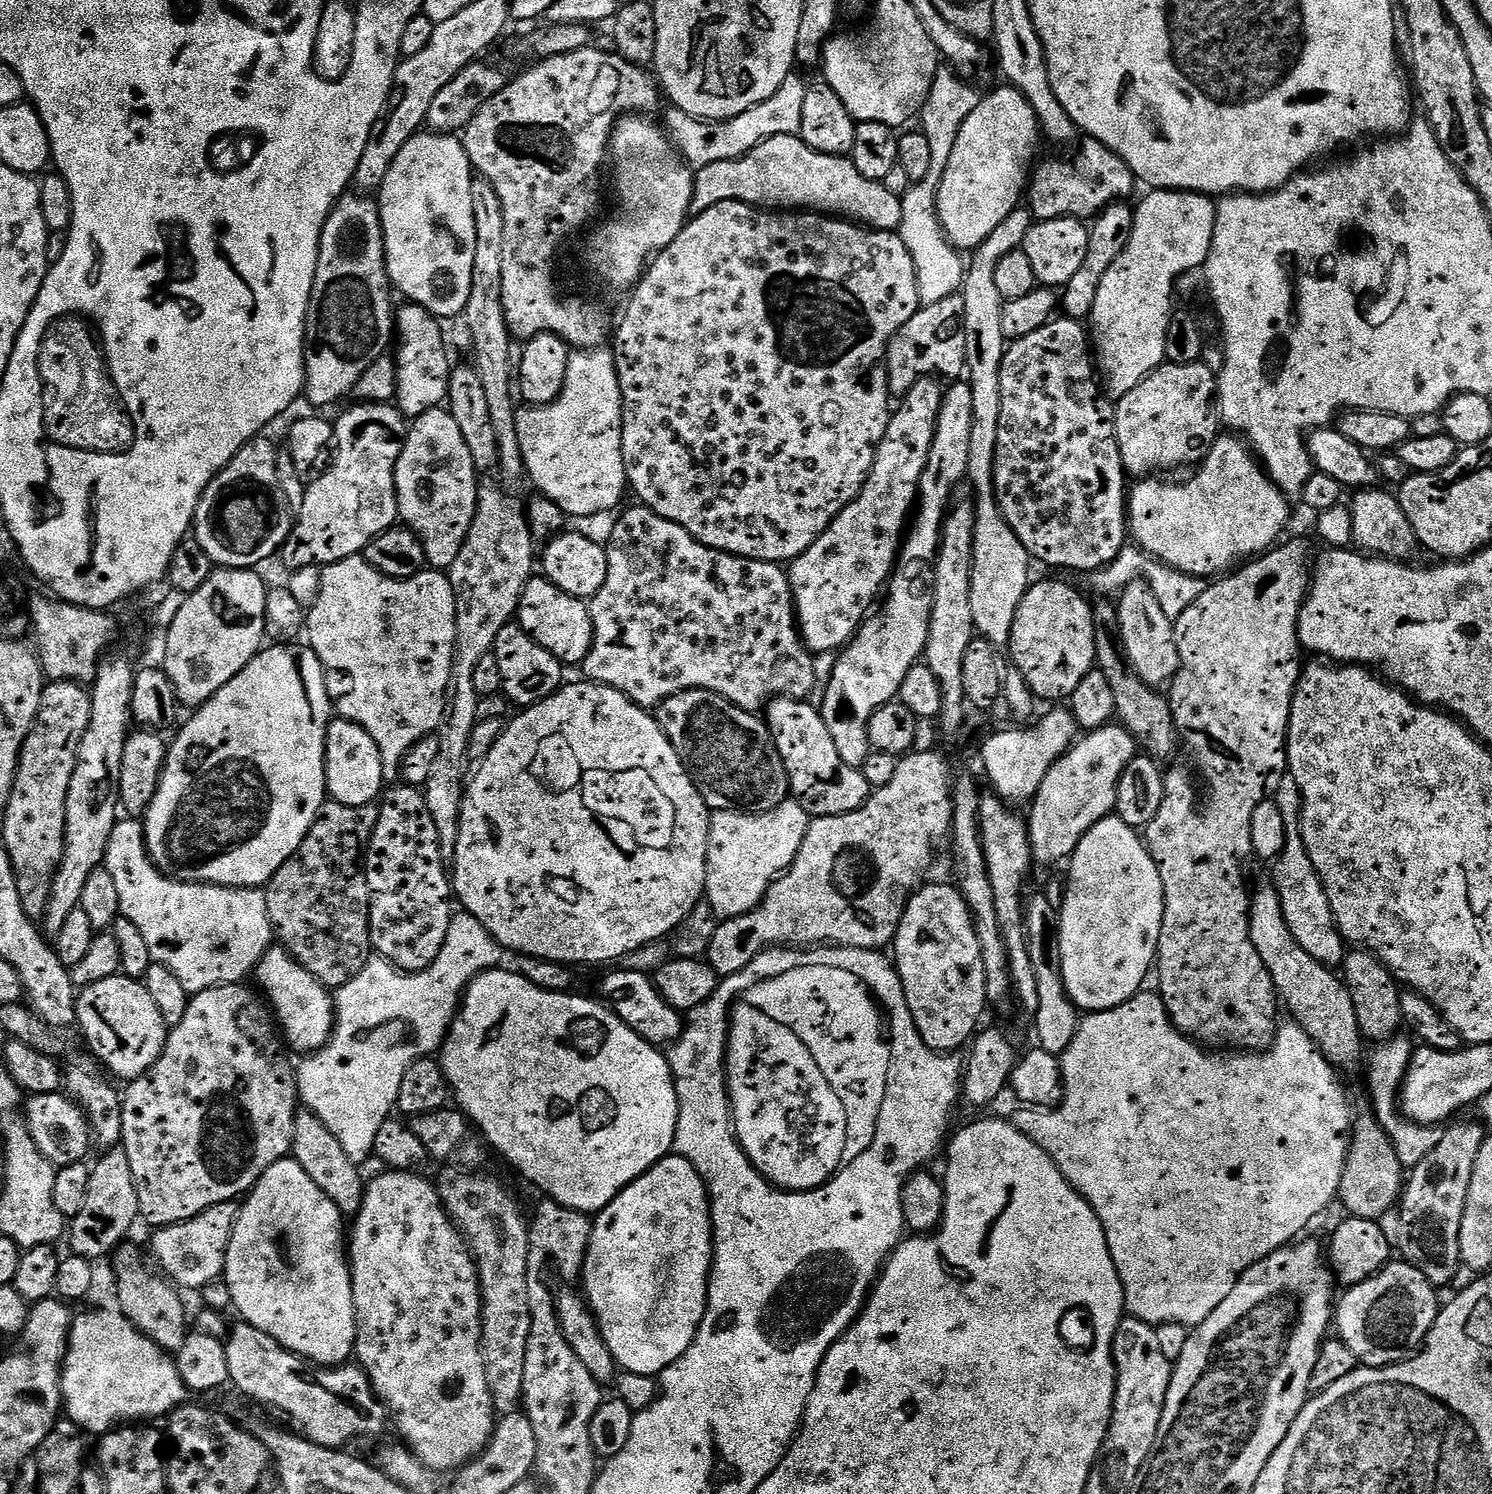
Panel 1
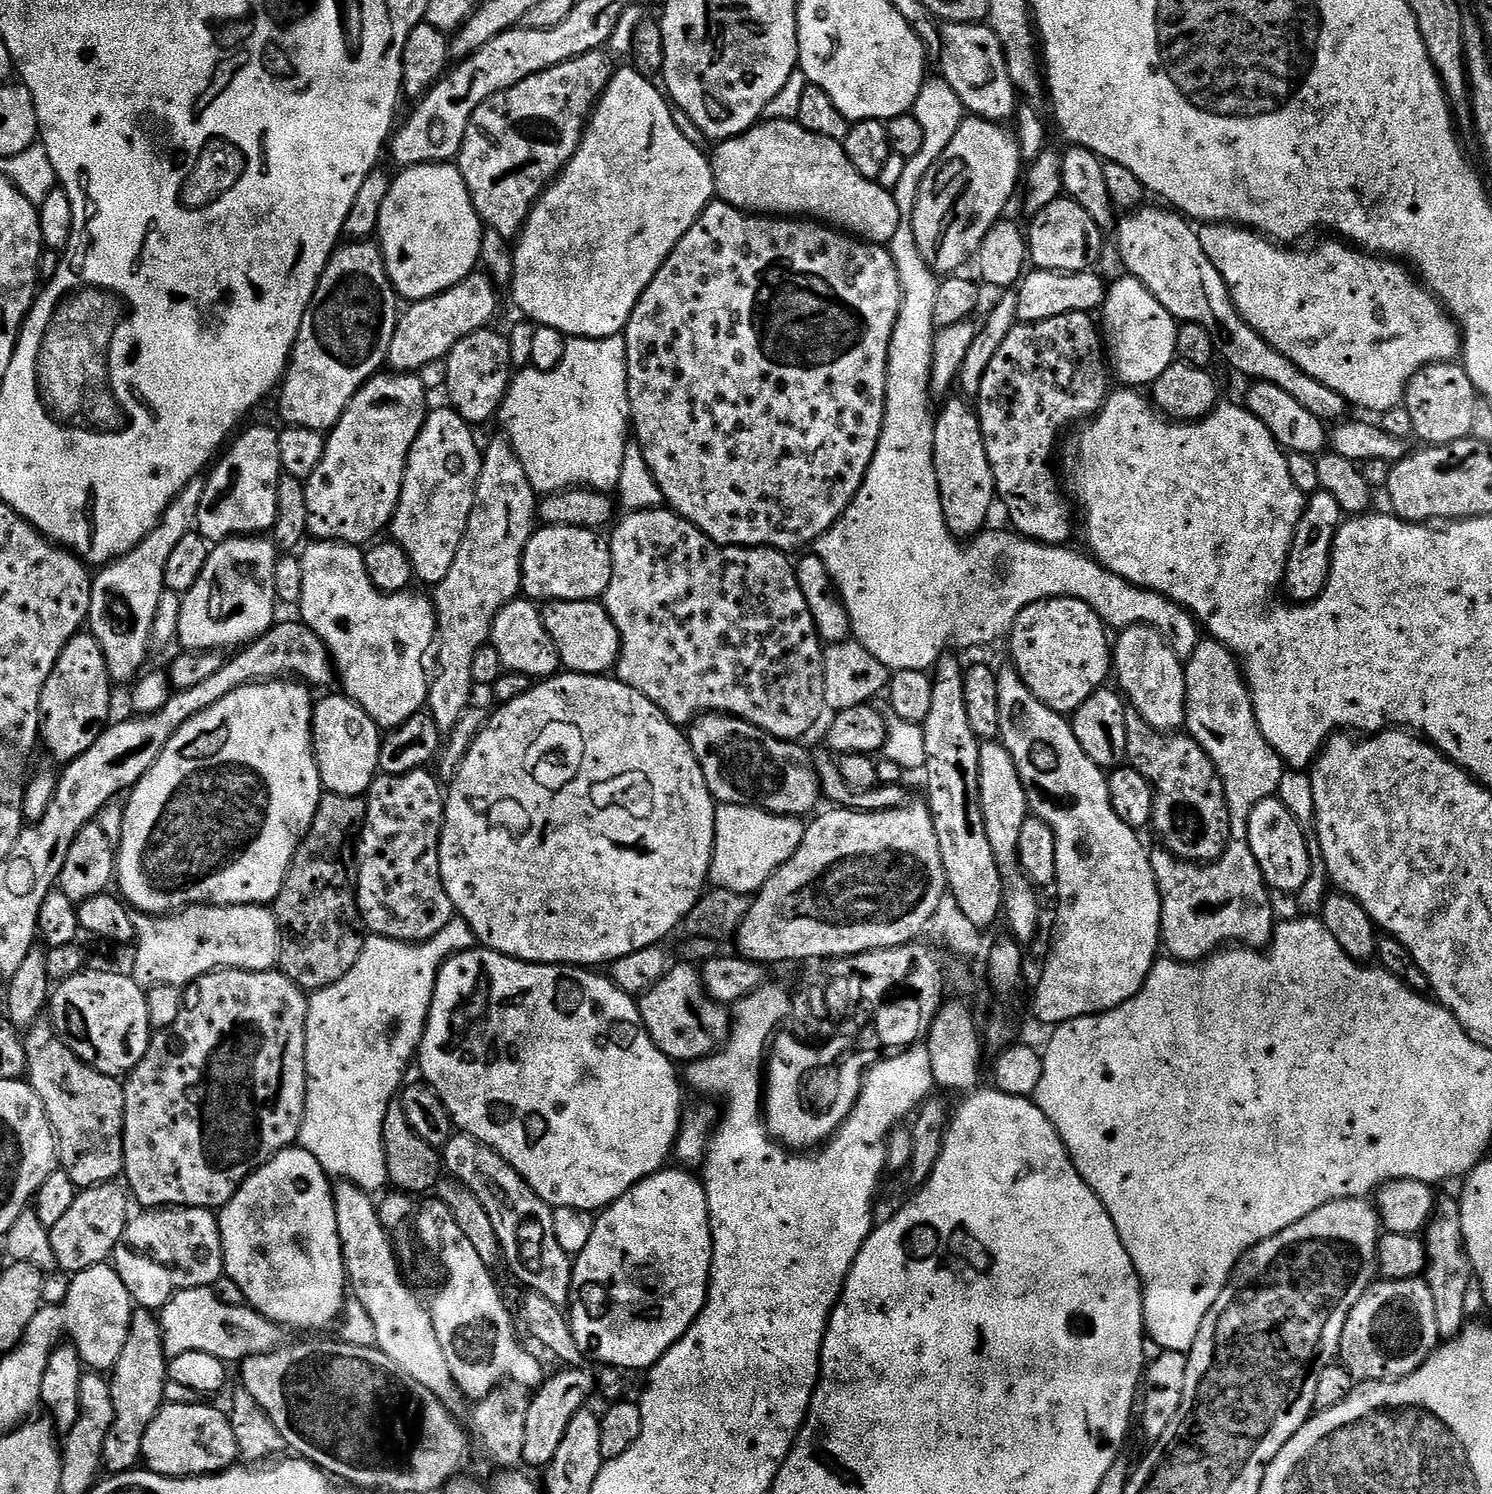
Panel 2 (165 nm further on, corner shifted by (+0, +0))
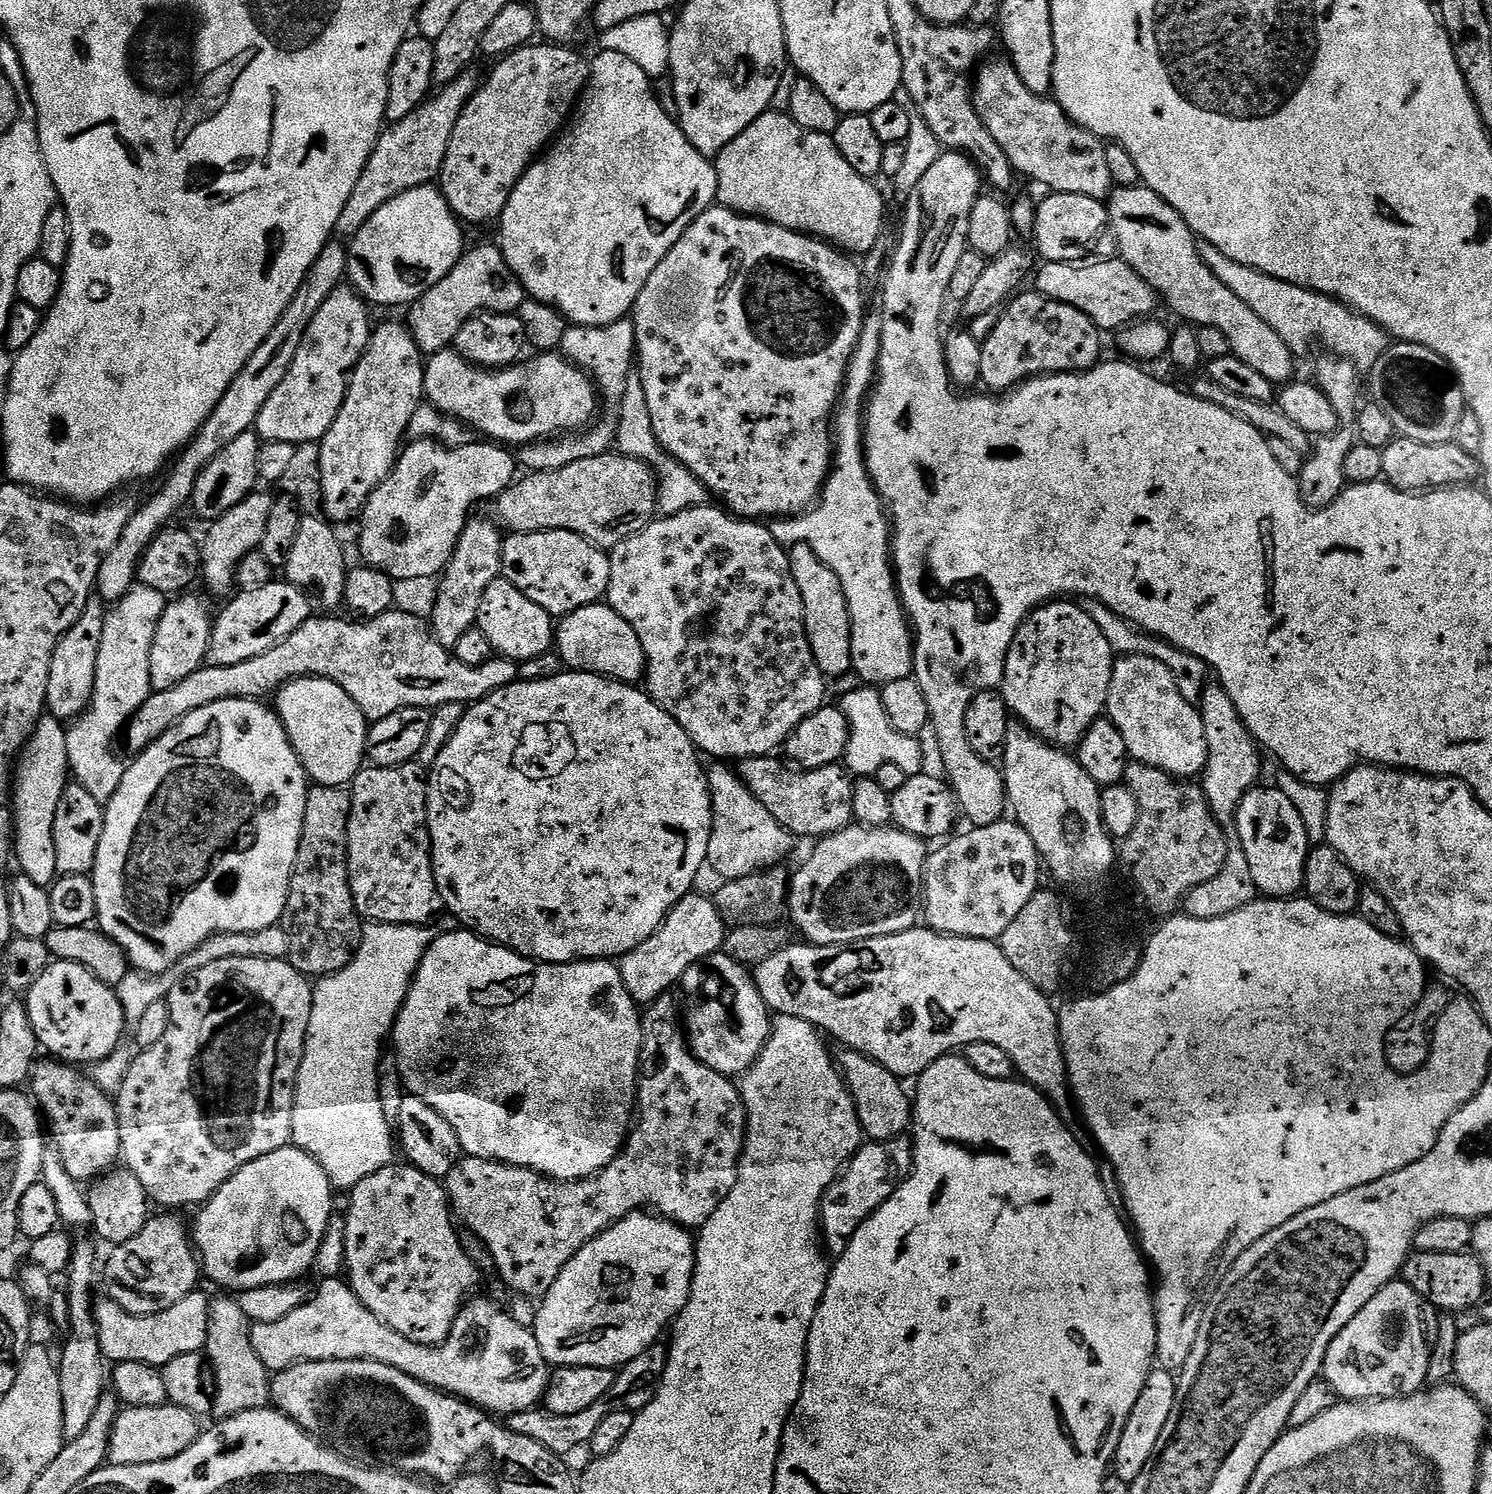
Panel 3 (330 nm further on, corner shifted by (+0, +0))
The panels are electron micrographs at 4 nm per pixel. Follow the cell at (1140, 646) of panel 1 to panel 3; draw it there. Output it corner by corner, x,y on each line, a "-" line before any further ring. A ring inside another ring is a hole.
1122,656
1112,665
1106,716
1118,726
1129,757
1177,778
1196,778
1208,761
1206,730
1197,705
1178,694
1174,674
1154,658

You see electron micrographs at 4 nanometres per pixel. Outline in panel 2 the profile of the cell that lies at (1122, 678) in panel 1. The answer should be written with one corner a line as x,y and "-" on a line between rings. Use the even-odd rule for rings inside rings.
1129,711
1126,750
1127,763
1152,787
1154,810
1150,828
1164,843
1161,845
1180,860
1197,864
1217,860
1232,839
1230,810
1222,778
1216,775
1214,762
1204,747
1190,735
1159,732
1137,712

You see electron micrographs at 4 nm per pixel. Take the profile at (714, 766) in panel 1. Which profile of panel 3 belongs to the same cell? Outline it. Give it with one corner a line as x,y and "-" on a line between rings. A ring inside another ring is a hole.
770,755
741,760
738,775
741,782
752,791
754,798
758,798
758,802
762,802
762,806
766,806
766,810
770,810
770,814
774,814
776,821
787,832
791,832
793,837
833,836
835,832
840,832
853,823
854,780
848,768
831,764
800,771
789,766
783,759
776,759
780,758

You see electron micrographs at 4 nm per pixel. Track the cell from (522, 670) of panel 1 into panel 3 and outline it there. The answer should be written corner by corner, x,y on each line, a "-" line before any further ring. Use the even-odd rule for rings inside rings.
503,578
486,586
486,594
482,594
482,606
478,606
476,627
486,634
493,653
505,660
530,660
551,653
554,648
554,618
542,610
538,602
530,602
530,598
526,598
518,586

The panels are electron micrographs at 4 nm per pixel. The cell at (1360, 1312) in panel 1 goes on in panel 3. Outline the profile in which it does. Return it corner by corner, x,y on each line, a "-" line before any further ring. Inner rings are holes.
1397,1278
1388,1284
1330,1342
1322,1369
1322,1379
1336,1391
1341,1401
1354,1400
1392,1400
1396,1396
1413,1396
1425,1387
1427,1368
1433,1345
1430,1343
1430,1324
1428,1328
1429,1309
1419,1294
1403,1279

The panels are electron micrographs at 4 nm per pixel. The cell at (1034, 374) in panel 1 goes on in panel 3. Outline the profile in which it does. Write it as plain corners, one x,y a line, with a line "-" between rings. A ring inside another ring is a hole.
1024,290
1008,301
992,333
981,343
979,383
992,394
1011,392
1025,380
1058,372
1085,372
1101,363
1102,330
1082,310
1054,302
1035,290

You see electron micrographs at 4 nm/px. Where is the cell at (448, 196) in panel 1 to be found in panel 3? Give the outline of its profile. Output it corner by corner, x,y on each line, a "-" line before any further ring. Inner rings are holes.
424,184
398,198
390,198
356,231
347,245
348,274
355,288
369,305
404,304
411,306
430,286
442,282
464,255
461,221
452,213
439,187

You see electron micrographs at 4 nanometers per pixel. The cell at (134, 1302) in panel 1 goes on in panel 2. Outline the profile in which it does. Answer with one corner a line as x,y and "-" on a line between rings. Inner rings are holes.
133,1311
130,1330
126,1334
126,1346
118,1354
118,1362
110,1370
110,1398
114,1402
114,1422
102,1454
105,1473
131,1472
141,1463
140,1451
146,1426
154,1422
165,1405
164,1384
168,1378
168,1355
164,1353
164,1337
160,1335
159,1319
151,1311

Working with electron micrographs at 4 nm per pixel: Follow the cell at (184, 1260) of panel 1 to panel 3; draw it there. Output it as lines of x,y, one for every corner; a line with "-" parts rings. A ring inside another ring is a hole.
170,1212
153,1215
130,1240
115,1245
106,1264
109,1297
135,1316
152,1316
176,1305
195,1291
202,1278
202,1266
187,1225

